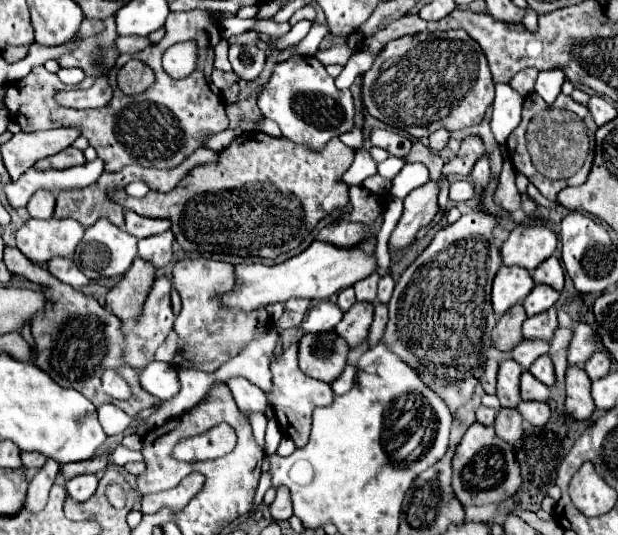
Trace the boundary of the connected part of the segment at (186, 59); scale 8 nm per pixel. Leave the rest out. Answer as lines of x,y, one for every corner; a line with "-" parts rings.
194,41
172,45
164,53
164,59
162,59
164,61
164,71
174,79
188,77
194,71
196,57
198,57
198,49
196,49

